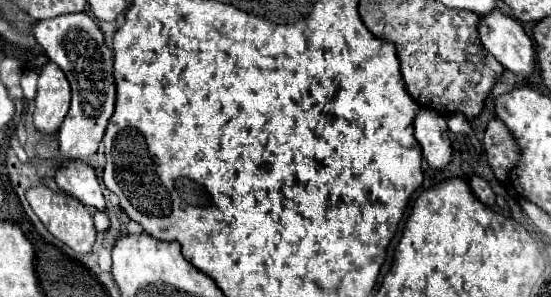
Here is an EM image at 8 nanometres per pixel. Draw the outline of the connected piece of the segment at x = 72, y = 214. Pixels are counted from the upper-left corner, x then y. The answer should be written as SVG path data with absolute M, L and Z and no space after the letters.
M37 185L37 187L27 189L27 201L53 237L57 237L59 241L63 241L65 245L69 245L77 253L89 253L93 249L95 235L97 235L95 225L93 225L93 217L89 213L89 209L83 207L77 199L71 199L65 193L55 193L45 185Z

